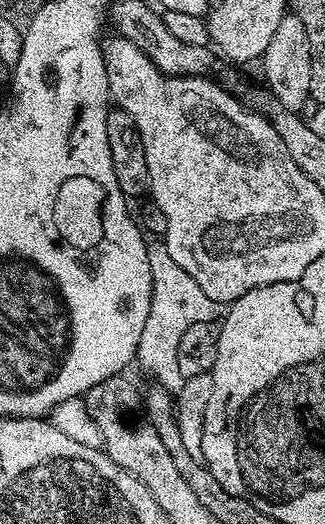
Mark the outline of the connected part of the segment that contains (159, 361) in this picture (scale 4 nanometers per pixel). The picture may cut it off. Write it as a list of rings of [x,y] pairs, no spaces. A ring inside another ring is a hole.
[[[153,242],[148,244],[153,282],[151,309],[147,313],[147,325],[143,325],[143,337],[139,337],[135,359],[138,364],[141,362],[142,369],[153,378],[152,382],[156,386],[175,393],[186,380],[183,373],[179,373],[179,360],[176,359],[176,355],[179,354],[179,341],[184,331],[196,323],[212,324],[218,318],[219,307],[211,297],[207,297],[207,293],[203,293],[203,289],[199,289],[191,273],[183,273],[183,269],[175,265],[171,253],[167,253],[164,242]]]

